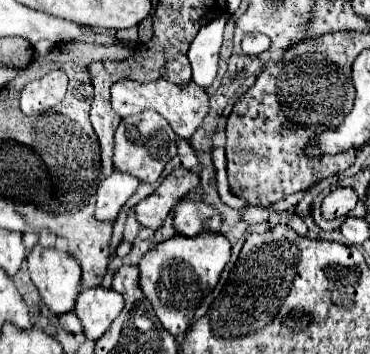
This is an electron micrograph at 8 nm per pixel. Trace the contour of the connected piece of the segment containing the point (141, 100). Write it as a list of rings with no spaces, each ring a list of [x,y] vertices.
[[[159,79],[155,83],[119,81],[119,83],[115,83],[111,87],[111,103],[113,103],[113,109],[121,117],[131,117],[131,115],[141,113],[141,111],[157,111],[157,113],[161,113],[167,119],[167,123],[173,127],[177,137],[181,137],[187,143],[193,141],[193,133],[199,129],[201,121],[205,119],[205,115],[209,111],[207,93],[203,89],[199,89],[195,83],[189,83],[187,87],[181,87],[181,85],[167,83],[165,79]]]

